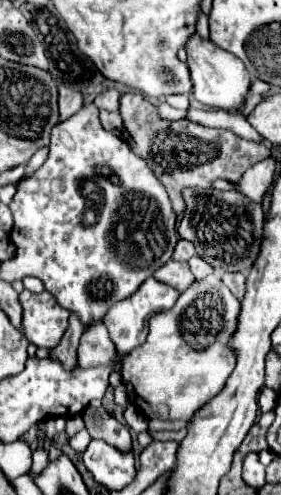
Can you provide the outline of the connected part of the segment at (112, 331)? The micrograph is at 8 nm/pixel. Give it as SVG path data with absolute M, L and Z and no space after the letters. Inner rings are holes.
M149 277L129 299L117 301L109 309L109 313L105 315L105 327L109 329L109 335L111 335L113 343L117 345L117 351L121 355L127 355L131 349L139 347L146 340L148 334L146 325L148 325L150 317L155 315L155 313L159 313L159 311L171 309L175 305L177 297L179 297L179 291L175 287L169 287L169 285L165 285L165 283Z

